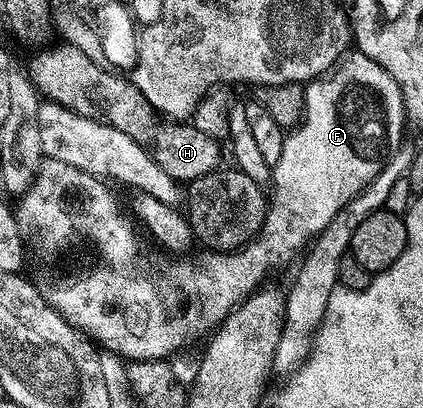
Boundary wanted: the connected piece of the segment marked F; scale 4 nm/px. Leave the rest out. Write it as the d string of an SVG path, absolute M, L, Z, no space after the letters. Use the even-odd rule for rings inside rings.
M359 53L349 54L339 66L329 71L327 75L311 80L304 87L304 117L299 126L285 134L284 144L282 145L282 157L278 157L278 161L271 168L270 184L272 183L272 195L270 191L268 213L264 217L264 225L259 236L239 251L231 253L204 253L201 259L196 259L193 263L176 263L173 265L172 271L160 271L157 275L148 275L147 269L144 268L144 263L140 260L140 243L136 240L136 235L132 232L131 225L124 220L124 215L120 212L120 207L116 204L116 199L112 196L111 189L107 187L109 184L103 178L86 173L82 169L74 169L74 165L66 165L66 161L48 159L40 164L38 174L38 187L40 185L40 223L26 223L26 221L20 223L20 240L24 243L26 259L30 267L32 263L30 278L35 283L36 288L40 290L40 296L63 317L64 322L75 327L76 330L84 332L89 340L95 341L105 352L115 352L128 361L138 359L167 360L169 357L172 357L168 355L174 354L187 339L192 339L199 333L200 315L206 322L212 323L211 325L219 324L228 316L228 312L233 307L239 307L253 291L257 290L265 282L263 279L268 267L276 267L279 263L288 263L297 254L296 259L312 243L313 239L326 229L326 225L330 224L334 215L355 195L359 194L368 183L374 181L376 175L387 165L389 156L401 145L402 140L405 138L403 137L404 131L406 132L404 102L394 77L390 77L390 73L386 73L386 69L382 65L378 65L376 60Z

